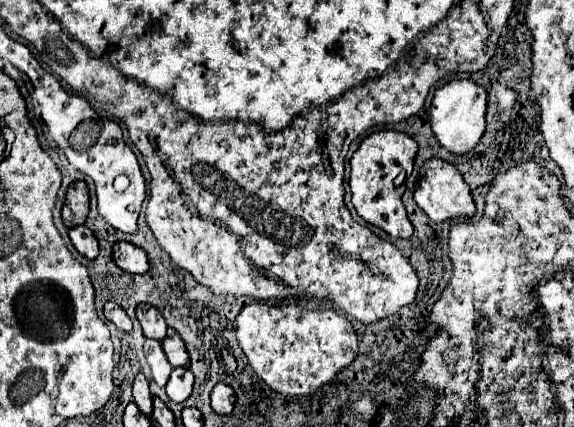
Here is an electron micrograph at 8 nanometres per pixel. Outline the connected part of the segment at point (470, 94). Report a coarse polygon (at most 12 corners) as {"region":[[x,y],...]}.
{"region":[[469,79],[439,87],[431,129],[463,155],[485,133],[487,93]]}

